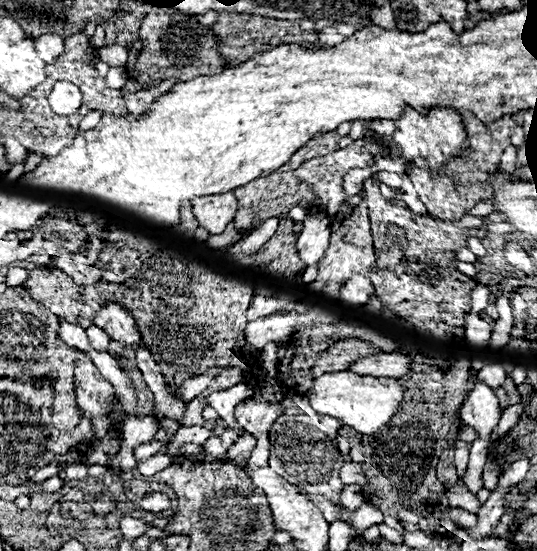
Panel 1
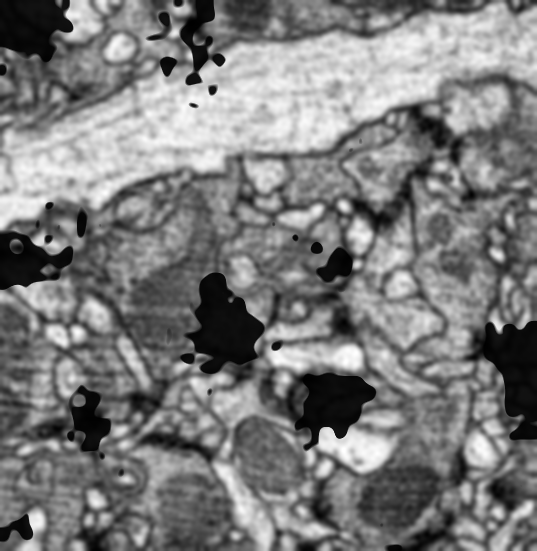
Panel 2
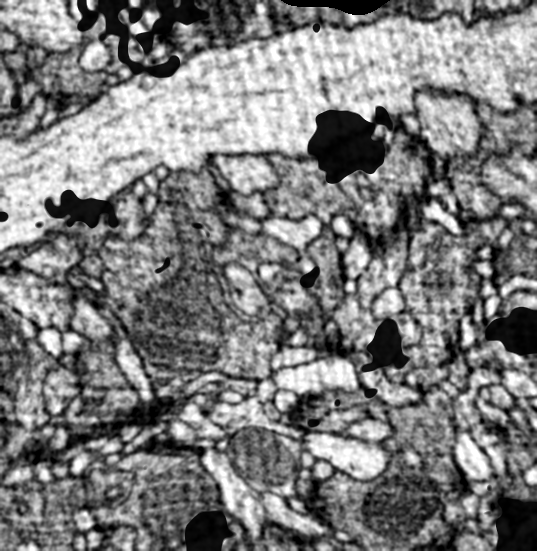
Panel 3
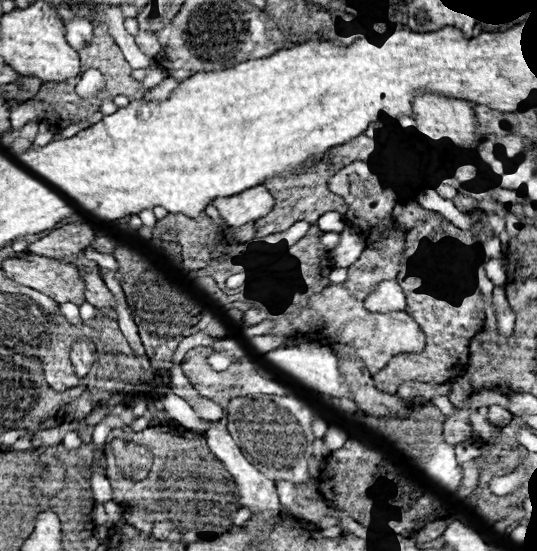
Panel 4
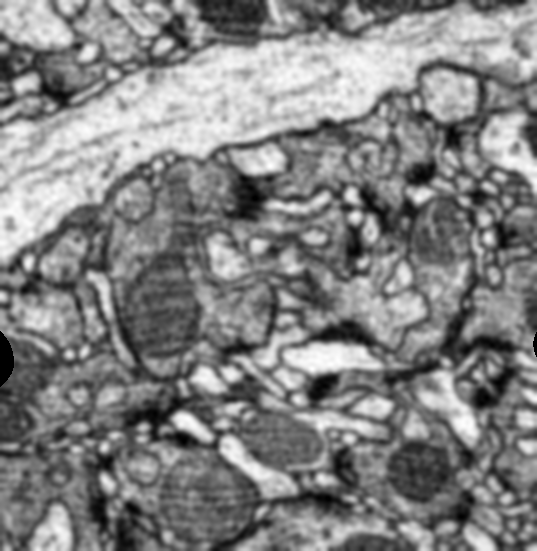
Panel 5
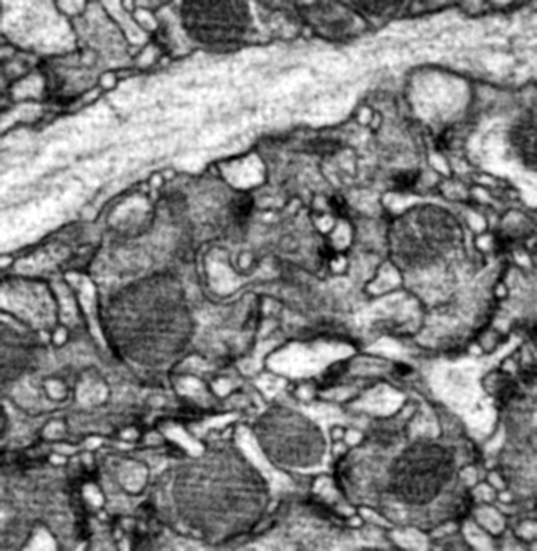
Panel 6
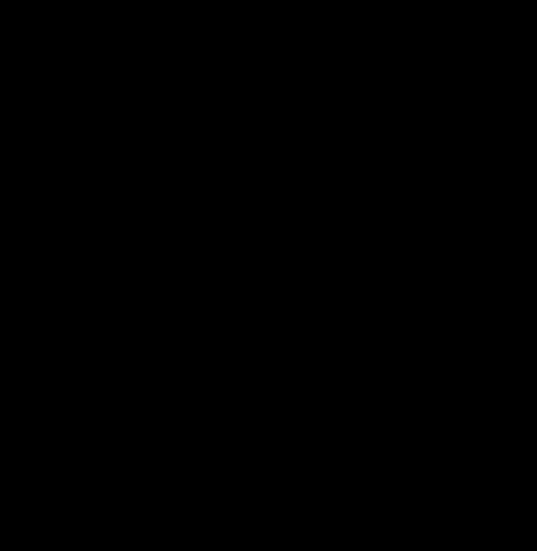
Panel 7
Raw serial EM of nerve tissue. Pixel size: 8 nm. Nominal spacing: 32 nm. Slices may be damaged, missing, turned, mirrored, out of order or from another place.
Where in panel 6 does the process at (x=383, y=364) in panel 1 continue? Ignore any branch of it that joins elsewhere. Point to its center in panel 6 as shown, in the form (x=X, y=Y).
(x=381, y=401)

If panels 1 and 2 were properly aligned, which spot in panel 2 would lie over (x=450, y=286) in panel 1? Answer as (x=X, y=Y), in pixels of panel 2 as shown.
(x=480, y=279)

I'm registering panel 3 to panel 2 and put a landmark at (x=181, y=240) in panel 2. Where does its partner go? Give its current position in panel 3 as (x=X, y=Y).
(x=170, y=244)

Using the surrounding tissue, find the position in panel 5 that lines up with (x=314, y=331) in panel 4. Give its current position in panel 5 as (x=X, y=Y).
(x=345, y=325)

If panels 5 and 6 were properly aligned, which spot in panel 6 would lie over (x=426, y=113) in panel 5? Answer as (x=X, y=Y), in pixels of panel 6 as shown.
(x=412, y=119)

